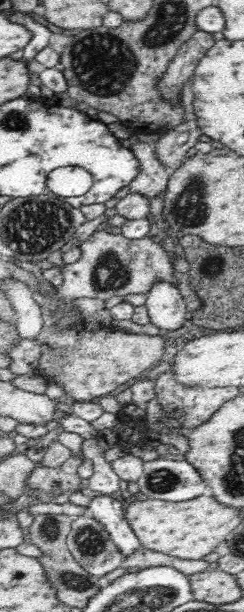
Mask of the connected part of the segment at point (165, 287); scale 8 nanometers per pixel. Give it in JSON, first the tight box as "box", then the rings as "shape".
{"box":[145,283,187,332],"shape":[[[157,283],[147,296],[145,306],[156,328],[171,332],[184,326],[187,309],[180,290],[168,283]]]}

